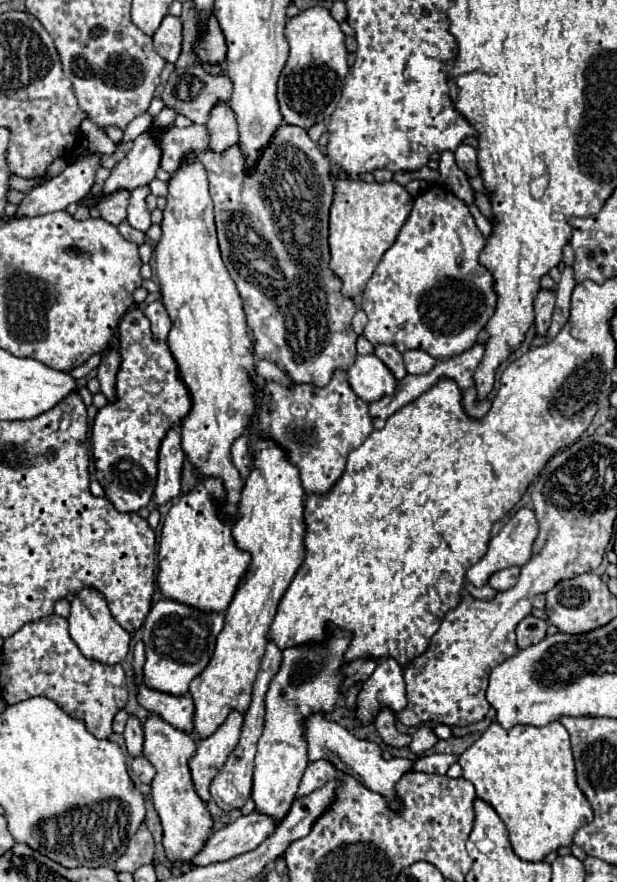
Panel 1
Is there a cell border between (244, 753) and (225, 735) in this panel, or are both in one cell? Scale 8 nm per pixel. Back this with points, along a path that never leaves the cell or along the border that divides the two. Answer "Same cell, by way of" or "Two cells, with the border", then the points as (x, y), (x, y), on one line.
Two cells, with the border (211, 799), (209, 791), (211, 781), (223, 768), (229, 755), (239, 744), (244, 714)

